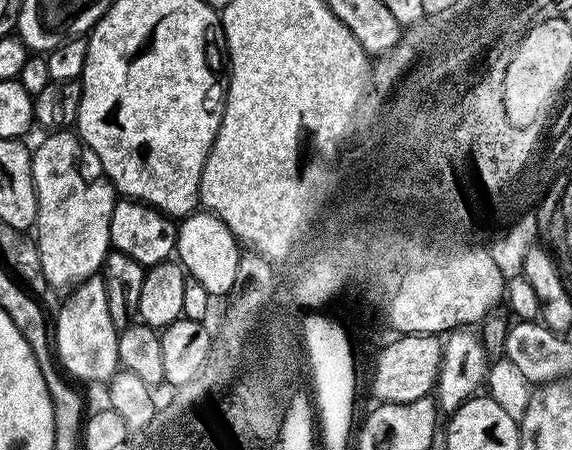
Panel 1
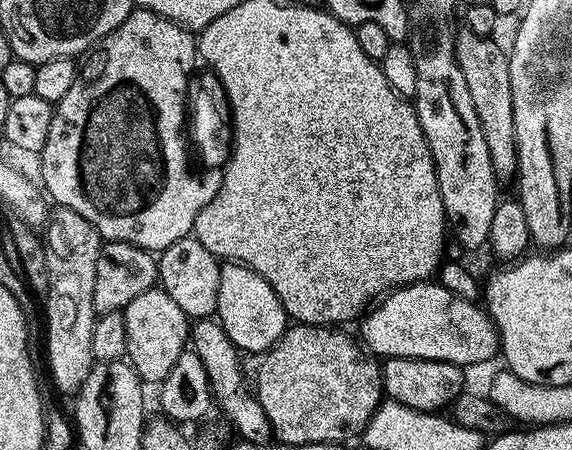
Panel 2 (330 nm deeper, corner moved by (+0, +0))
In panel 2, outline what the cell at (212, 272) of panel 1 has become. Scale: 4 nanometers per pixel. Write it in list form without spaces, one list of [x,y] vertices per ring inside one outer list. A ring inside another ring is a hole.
[[[228,262],[221,267],[215,315],[218,317],[219,323],[223,325],[225,334],[238,349],[244,352],[245,350],[257,352],[257,354],[267,352],[272,345],[276,344],[290,324],[288,311],[284,309],[282,302],[276,297],[275,290],[253,268],[239,262]]]

